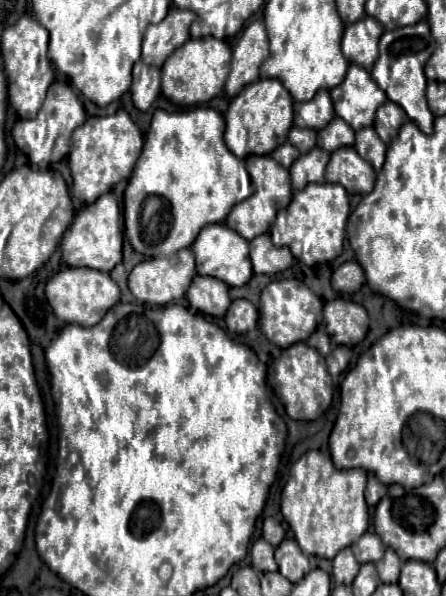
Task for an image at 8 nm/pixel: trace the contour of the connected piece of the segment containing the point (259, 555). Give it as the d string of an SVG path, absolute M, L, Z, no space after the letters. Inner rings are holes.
M258 538L252 544L250 556L252 556L252 568L254 570L260 570L260 572L274 572L274 570L278 570L278 564L274 560L274 548L264 538Z

